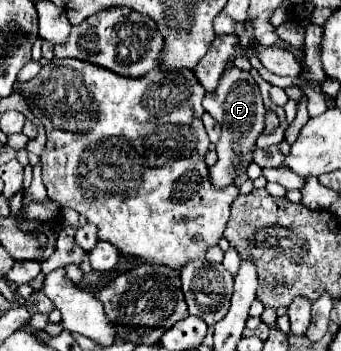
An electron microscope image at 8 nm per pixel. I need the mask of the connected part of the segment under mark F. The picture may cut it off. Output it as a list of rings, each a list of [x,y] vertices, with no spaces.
[[[233,67],[221,77],[219,87],[213,93],[205,95],[203,107],[223,129],[217,141],[217,163],[209,167],[209,181],[217,189],[227,187],[227,185],[237,185],[235,177],[247,171],[249,163],[253,161],[255,141],[265,129],[265,107],[259,95],[259,87],[253,81],[251,73],[245,73]]]

